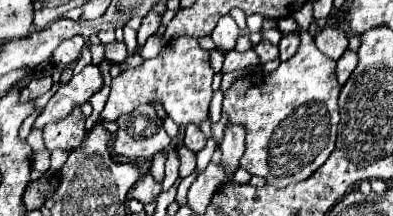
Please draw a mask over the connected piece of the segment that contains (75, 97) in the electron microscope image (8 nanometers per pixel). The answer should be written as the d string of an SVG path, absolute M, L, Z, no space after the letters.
M90 64L82 72L74 74L72 80L56 90L56 94L46 104L44 112L36 118L34 128L44 128L48 122L60 120L74 110L74 106L82 106L92 94L102 88L102 72L98 66Z

